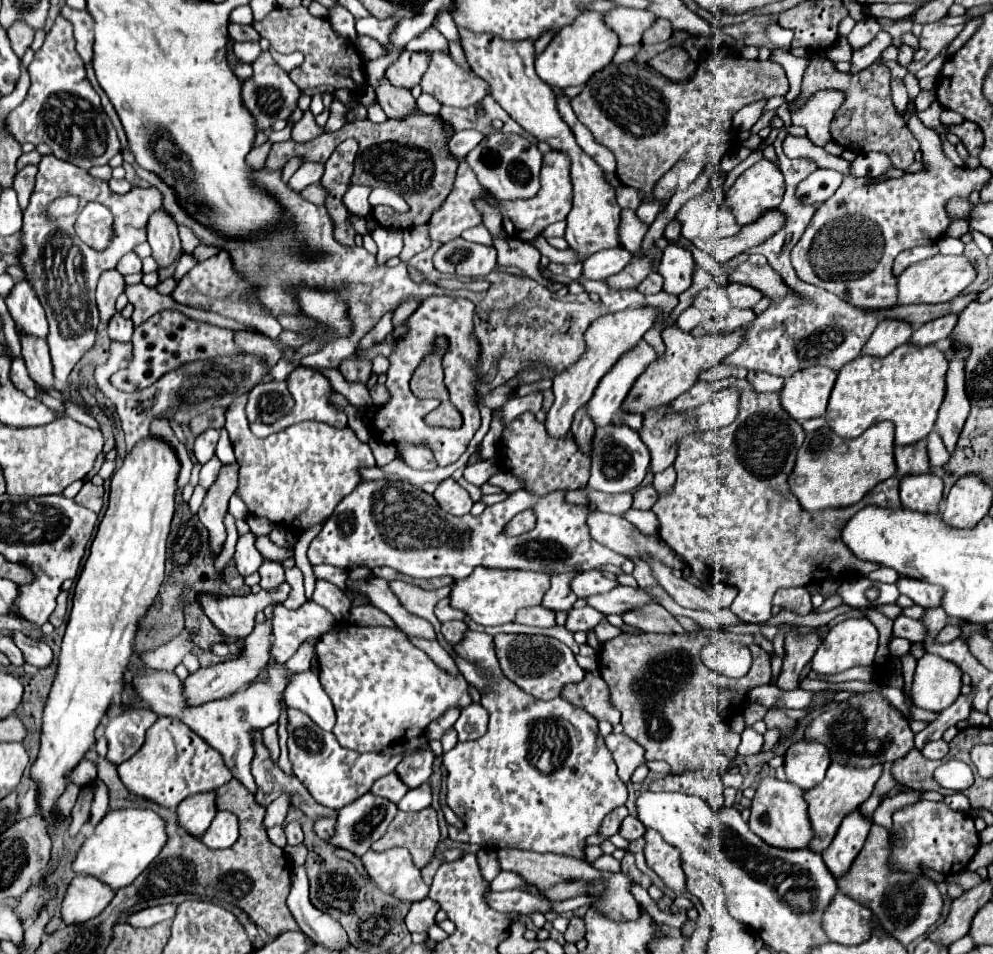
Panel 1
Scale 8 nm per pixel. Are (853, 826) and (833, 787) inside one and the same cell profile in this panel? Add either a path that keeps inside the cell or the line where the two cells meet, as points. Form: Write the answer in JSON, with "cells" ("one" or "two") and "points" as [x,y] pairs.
{"cells":"two","points":[[821,854],[834,840],[842,821],[849,817],[850,813],[859,810]]}

